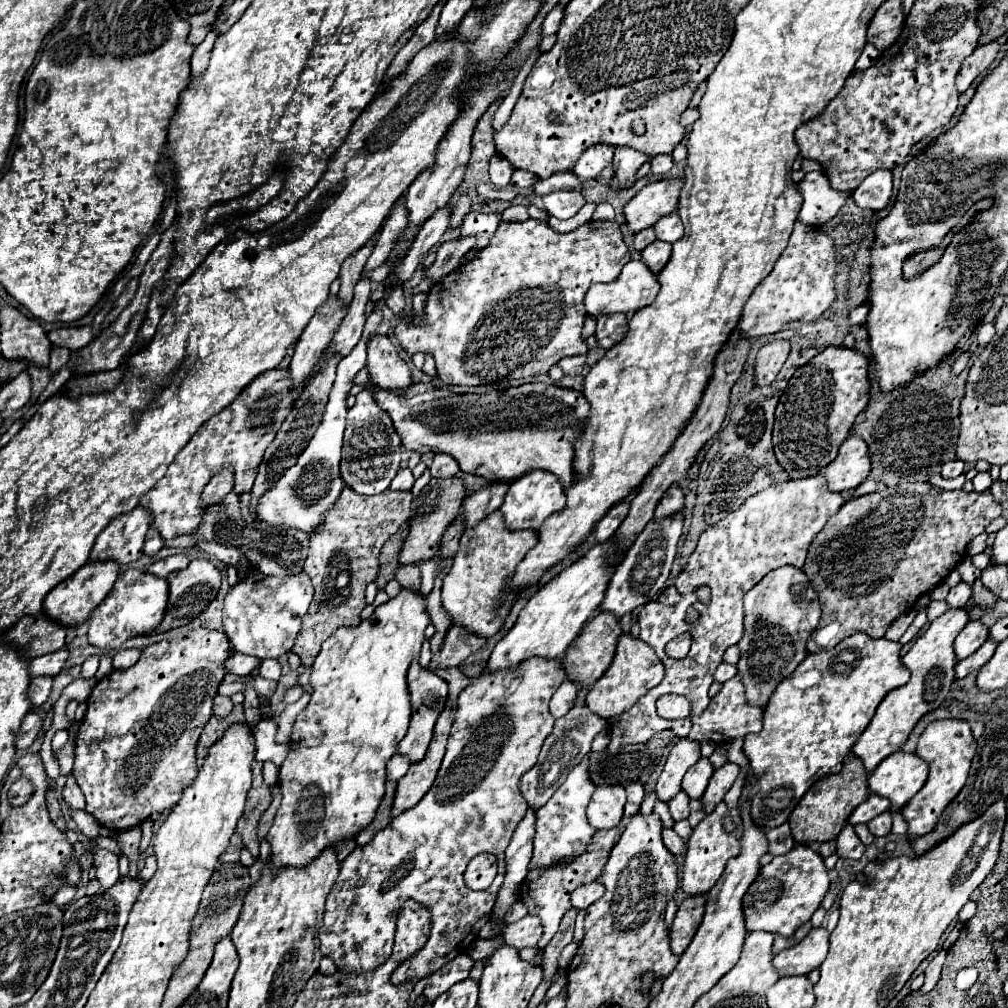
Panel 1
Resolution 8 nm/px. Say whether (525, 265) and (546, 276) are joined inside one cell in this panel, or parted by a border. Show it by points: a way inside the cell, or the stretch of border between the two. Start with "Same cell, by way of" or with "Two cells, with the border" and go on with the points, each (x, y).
Same cell, by way of (535, 273)

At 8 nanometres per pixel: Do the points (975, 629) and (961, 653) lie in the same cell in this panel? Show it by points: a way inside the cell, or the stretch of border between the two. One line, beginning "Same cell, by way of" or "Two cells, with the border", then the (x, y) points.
Same cell, by way of (966, 641)

